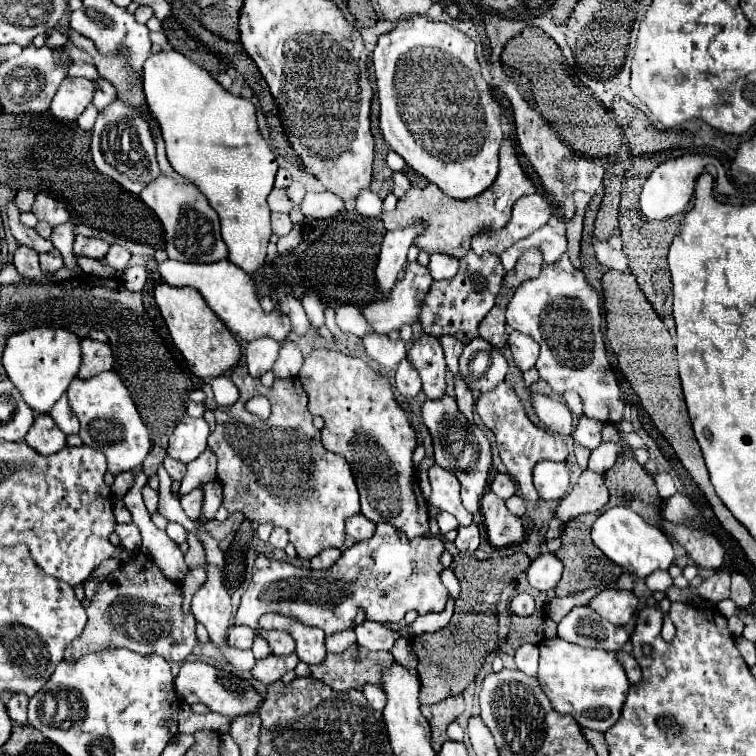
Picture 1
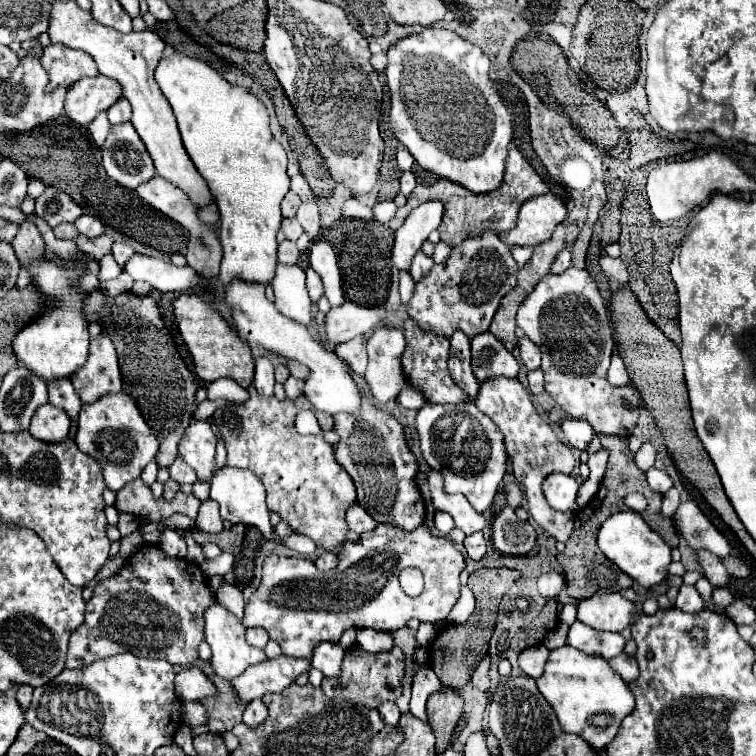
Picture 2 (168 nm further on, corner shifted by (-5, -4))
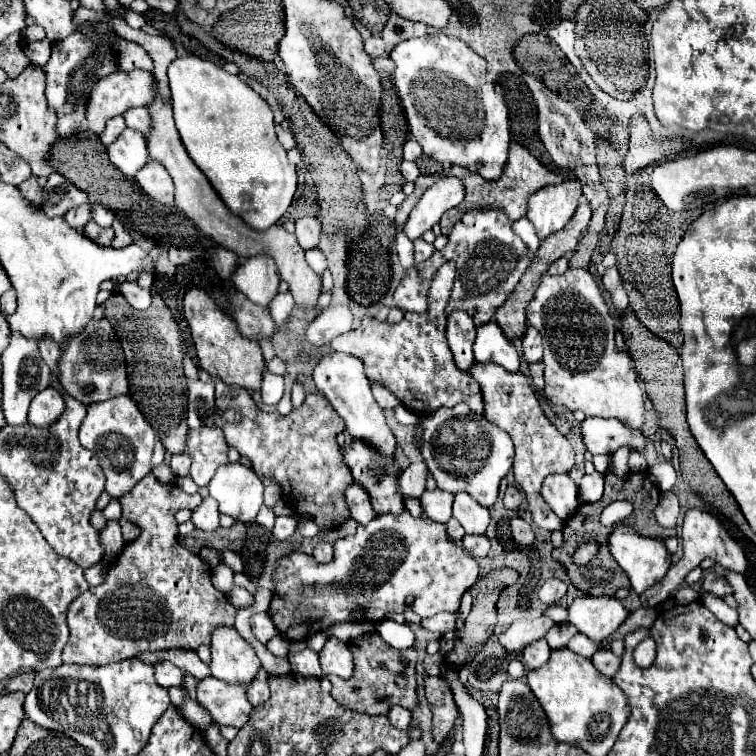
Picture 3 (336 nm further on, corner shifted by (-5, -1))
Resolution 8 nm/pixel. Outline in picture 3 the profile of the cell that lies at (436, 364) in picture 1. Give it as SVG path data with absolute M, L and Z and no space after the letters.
M444 263L430 287L430 307L426 313L406 313L398 325L378 323L374 319L364 319L356 329L342 335L338 343L334 341L332 347L344 353L358 357L364 363L364 371L372 381L386 385L410 411L416 415L430 413L438 407L454 407L458 403L466 403L472 411L482 415L482 393L476 385L474 377L460 371L454 365L452 353L448 349L444 329L444 305L448 303L452 283L454 283L456 267L454 263Z

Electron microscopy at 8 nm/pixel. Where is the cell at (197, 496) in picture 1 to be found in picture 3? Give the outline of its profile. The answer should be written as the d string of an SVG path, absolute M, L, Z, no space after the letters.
M152 473L136 485L136 489L128 491L120 497L122 517L140 527L140 537L120 551L116 563L108 569L104 583L98 587L90 587L82 593L68 609L68 627L70 639L62 651L62 661L72 665L108 665L114 661L136 657L142 651L160 651L160 649L196 649L202 643L210 643L210 633L218 623L234 625L236 607L230 605L228 597L220 593L210 581L210 567L202 563L202 559L190 553L186 547L178 543L178 523L174 519L176 511L198 507L202 497L184 493L178 485L168 483L162 485L154 479Z

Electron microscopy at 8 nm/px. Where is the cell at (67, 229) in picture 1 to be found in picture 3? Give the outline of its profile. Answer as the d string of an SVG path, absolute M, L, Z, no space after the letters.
M94 205L92 207L92 221L96 221L100 227L112 227L114 213L104 205Z

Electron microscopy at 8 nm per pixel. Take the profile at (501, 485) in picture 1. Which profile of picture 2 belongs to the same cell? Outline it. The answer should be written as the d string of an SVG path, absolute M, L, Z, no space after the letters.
M506 484L506 502L508 502L508 506L518 508L522 504L522 498L524 498L524 494L522 494L518 484Z

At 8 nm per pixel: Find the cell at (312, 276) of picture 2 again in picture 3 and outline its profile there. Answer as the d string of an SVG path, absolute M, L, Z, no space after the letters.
M320 249L306 251L306 261L314 271L318 271L318 275L322 275L322 271L327 268L325 256Z

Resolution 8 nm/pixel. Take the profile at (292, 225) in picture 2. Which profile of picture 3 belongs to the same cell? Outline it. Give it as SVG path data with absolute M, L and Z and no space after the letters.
M302 217L298 219L296 223L296 239L300 243L302 249L312 249L312 247L318 247L318 241L320 241L320 221L316 217Z

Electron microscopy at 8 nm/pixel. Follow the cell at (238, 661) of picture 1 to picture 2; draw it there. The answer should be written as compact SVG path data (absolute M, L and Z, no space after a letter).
M214 604L212 608L208 608L208 612L204 614L206 618L206 628L204 628L204 636L206 636L206 642L210 644L210 650L212 650L212 658L210 658L210 666L212 670L220 676L220 678L236 678L240 676L248 666L254 666L254 664L260 664L266 658L264 650L260 648L254 648L246 642L244 638L244 626L240 620L236 620L236 616L232 612L228 612L222 604Z

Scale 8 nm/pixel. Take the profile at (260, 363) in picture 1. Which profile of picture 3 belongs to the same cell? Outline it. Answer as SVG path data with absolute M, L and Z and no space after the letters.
M268 369L264 371L264 379L262 379L262 389L260 389L260 395L262 395L262 403L266 405L276 405L280 401L284 393L284 379L270 373Z

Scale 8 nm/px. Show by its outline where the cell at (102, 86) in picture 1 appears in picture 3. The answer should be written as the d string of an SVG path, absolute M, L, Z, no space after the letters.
M132 107L122 117L124 117L128 127L132 127L132 129L136 129L140 133L146 133L148 127L150 127L150 115L148 115L146 107Z

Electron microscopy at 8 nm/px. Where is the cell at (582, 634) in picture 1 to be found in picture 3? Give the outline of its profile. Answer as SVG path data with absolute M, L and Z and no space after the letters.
M576 633L566 647L570 651L582 655L582 657L592 657L596 651L602 651L604 649L604 643L606 643L606 639L604 641L592 641L590 637L584 637L582 633Z

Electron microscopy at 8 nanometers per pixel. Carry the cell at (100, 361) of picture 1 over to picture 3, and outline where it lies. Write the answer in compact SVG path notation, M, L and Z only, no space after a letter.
M106 319L90 321L84 333L80 333L78 337L72 337L64 345L58 373L60 373L60 385L66 389L66 393L84 405L106 401L128 393L124 353L112 325Z

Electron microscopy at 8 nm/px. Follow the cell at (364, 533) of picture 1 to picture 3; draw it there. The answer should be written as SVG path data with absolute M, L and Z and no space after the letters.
M350 485L348 487L346 503L348 503L352 519L356 523L360 523L360 525L366 525L366 523L370 523L376 517L374 509L370 509L370 497L360 485Z

